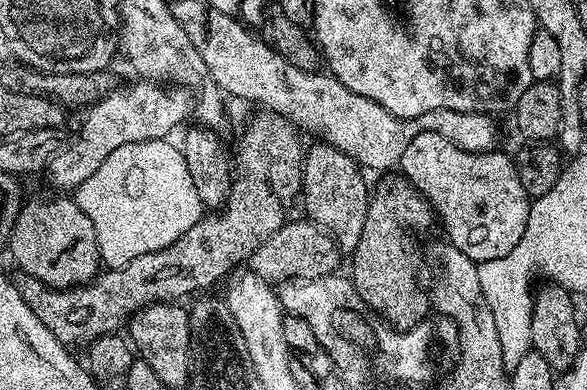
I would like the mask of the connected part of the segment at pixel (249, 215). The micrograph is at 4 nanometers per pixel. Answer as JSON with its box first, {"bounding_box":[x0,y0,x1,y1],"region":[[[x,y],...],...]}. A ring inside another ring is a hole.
{"bounding_box":[18,112,306,348],"region":[[[271,112],[256,113],[260,114],[253,116],[252,123],[245,128],[244,135],[240,138],[240,155],[237,158],[235,155],[234,158],[232,191],[228,194],[226,205],[219,212],[199,218],[191,228],[182,232],[182,236],[178,236],[178,240],[174,240],[174,244],[161,250],[146,252],[142,256],[134,256],[134,260],[126,264],[97,273],[92,281],[84,283],[83,286],[69,286],[67,290],[56,290],[25,273],[19,275],[18,282],[22,287],[24,299],[31,305],[38,320],[42,320],[46,328],[50,328],[57,340],[69,348],[77,348],[76,346],[80,345],[83,347],[104,334],[123,331],[123,326],[125,329],[132,318],[148,306],[159,302],[175,303],[177,300],[184,300],[180,298],[186,297],[187,294],[195,295],[197,292],[207,291],[204,289],[218,281],[231,266],[236,266],[239,262],[247,263],[252,253],[262,248],[262,244],[266,244],[266,240],[270,240],[270,236],[274,236],[274,232],[284,226],[289,217],[288,205],[295,198],[297,201],[304,184],[306,150],[303,145],[300,147],[301,131],[289,118]]]}

